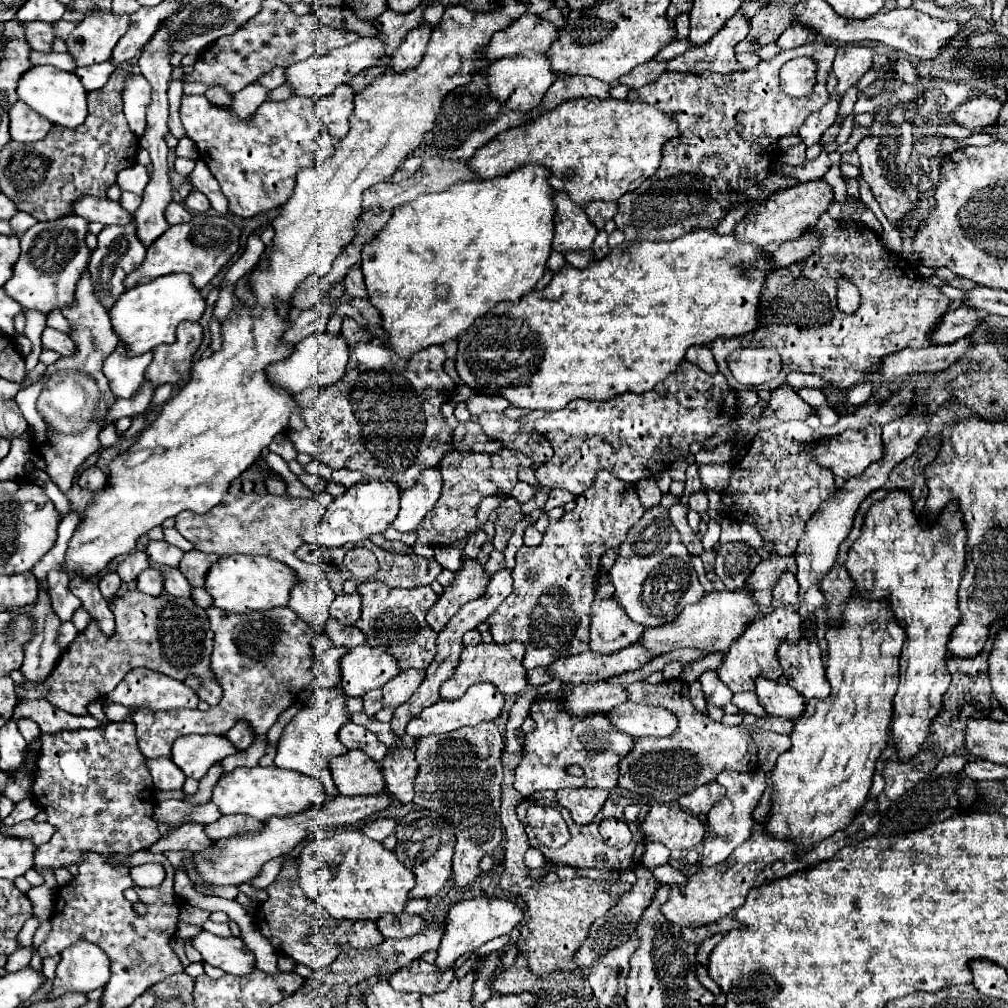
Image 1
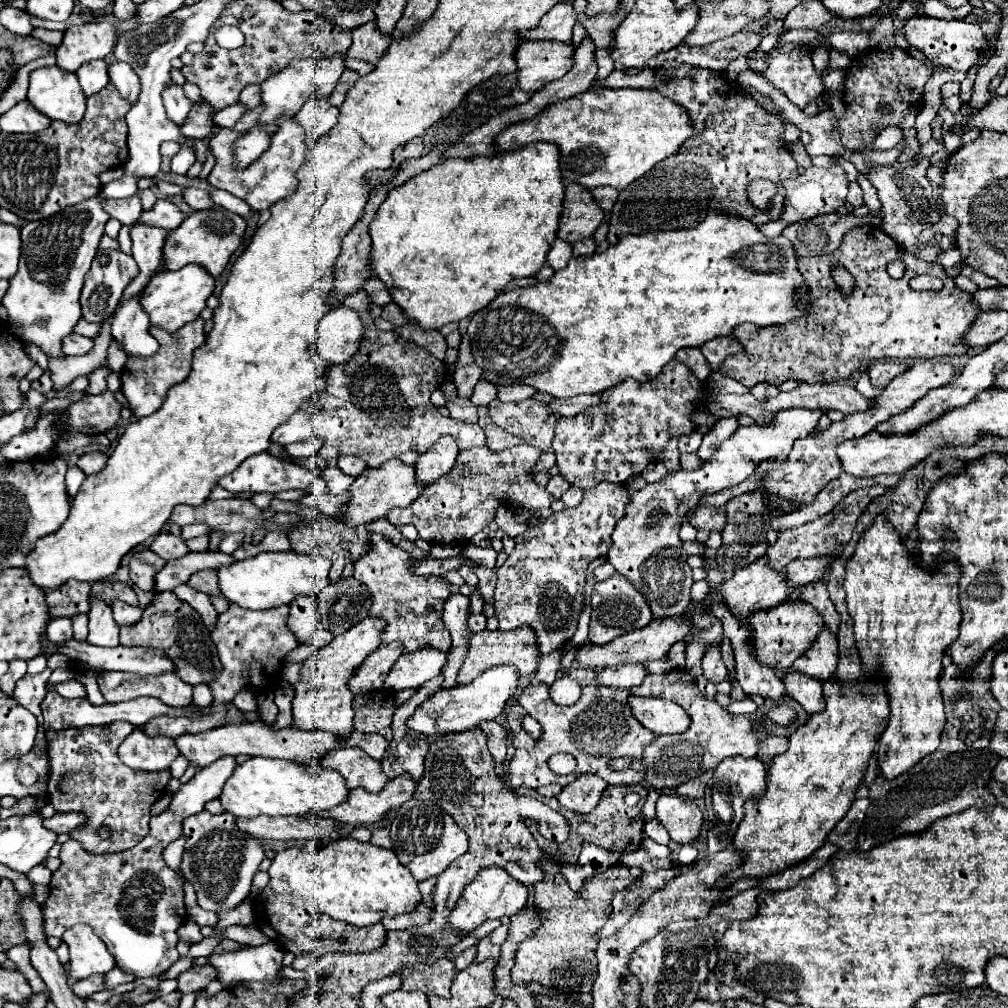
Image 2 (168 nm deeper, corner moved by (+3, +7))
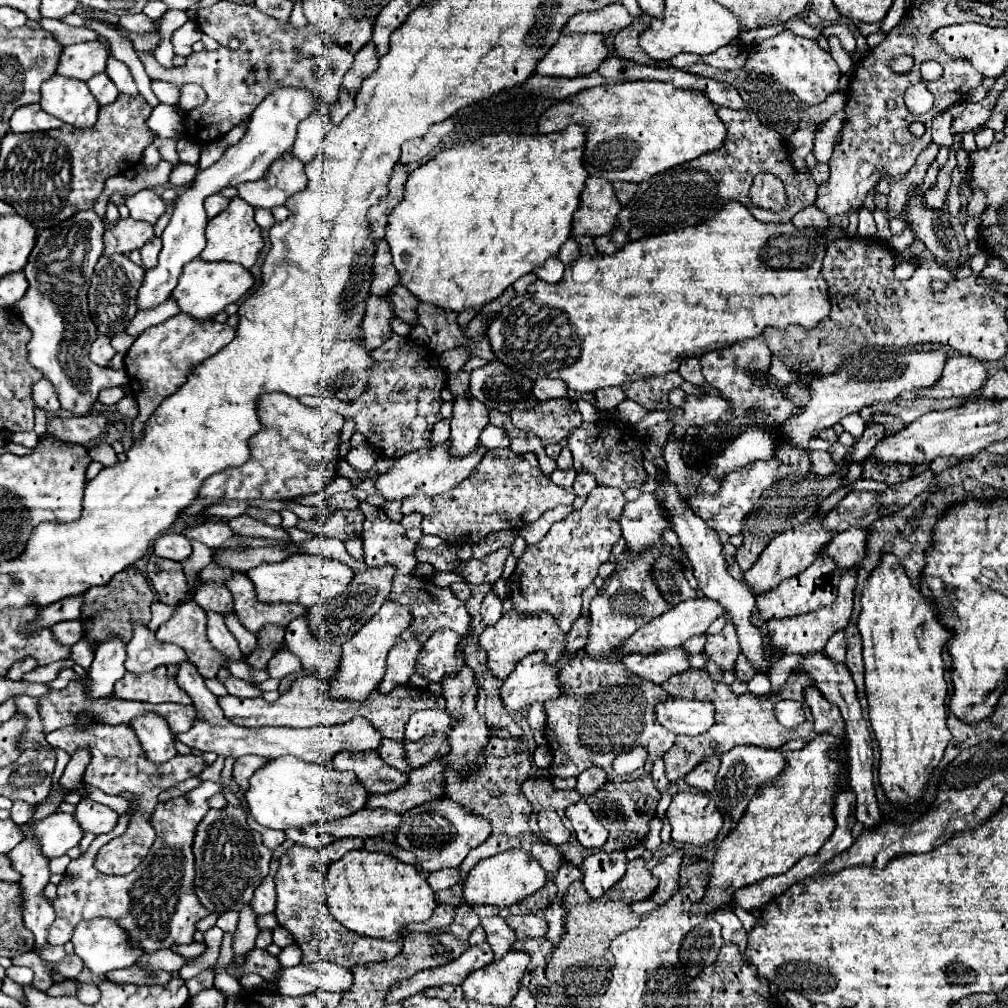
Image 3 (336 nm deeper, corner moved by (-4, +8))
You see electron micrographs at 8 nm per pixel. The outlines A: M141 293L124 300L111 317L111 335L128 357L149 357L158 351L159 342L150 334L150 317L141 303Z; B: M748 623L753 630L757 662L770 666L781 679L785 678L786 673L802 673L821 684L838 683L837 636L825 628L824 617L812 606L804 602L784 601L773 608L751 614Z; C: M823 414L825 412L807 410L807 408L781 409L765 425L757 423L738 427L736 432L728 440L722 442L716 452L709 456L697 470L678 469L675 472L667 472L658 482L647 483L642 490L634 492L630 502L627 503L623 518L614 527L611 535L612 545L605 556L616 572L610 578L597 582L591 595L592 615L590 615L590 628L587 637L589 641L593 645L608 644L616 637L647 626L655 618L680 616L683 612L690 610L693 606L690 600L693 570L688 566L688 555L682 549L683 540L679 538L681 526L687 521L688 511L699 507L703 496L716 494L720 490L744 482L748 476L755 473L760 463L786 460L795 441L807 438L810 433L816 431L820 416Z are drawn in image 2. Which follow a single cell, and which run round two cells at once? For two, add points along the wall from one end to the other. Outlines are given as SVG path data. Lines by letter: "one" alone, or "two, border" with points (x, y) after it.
A: one
B: two, border (824, 627), (807, 650), (789, 666), (777, 671)
C: two, border (616, 572), (622, 573), (631, 581), (645, 600), (653, 618)

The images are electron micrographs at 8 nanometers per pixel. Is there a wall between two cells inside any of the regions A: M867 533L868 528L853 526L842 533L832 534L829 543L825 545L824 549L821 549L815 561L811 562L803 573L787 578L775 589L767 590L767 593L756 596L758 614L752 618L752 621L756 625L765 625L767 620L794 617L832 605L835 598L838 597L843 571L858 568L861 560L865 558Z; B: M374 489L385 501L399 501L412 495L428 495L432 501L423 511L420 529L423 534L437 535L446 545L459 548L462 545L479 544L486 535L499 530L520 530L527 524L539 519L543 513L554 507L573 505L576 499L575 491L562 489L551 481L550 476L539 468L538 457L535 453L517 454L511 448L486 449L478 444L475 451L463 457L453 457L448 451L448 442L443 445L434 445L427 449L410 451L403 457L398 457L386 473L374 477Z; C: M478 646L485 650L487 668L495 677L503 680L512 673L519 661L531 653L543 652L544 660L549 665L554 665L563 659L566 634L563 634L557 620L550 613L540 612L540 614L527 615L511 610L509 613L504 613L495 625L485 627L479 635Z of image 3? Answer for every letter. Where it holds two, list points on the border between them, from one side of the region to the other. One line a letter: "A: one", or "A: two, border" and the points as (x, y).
A: two, border (818, 556), (829, 557), (842, 571)
B: two, border (488, 450), (463, 480), (446, 492), (436, 494), (432, 498)
C: one

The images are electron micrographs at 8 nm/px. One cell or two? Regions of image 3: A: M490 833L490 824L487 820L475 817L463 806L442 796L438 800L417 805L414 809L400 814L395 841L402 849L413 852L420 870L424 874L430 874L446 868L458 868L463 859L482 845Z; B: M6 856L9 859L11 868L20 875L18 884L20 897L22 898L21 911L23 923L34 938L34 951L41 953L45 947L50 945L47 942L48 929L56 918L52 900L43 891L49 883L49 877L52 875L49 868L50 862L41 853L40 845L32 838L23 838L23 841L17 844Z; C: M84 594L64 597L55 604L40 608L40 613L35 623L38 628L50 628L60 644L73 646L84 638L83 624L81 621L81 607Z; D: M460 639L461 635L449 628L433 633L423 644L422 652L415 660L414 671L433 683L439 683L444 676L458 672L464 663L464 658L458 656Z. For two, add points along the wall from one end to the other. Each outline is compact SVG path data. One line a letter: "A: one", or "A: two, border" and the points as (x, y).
A: one
B: one
C: two, border (79, 618), (60, 620), (50, 628)
D: one

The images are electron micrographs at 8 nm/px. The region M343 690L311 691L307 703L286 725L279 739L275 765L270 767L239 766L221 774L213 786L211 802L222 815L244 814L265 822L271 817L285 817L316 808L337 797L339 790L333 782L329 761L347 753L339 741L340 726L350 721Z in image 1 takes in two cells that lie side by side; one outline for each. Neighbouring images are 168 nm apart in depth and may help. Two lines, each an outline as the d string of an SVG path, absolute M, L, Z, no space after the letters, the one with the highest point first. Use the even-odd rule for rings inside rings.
M341 689L311 691L308 702L302 704L299 713L283 729L279 744L276 745L277 756L274 758L274 766L284 770L303 772L308 777L320 781L324 787L326 801L331 801L339 794L332 779L329 761L338 757L338 754L347 753L348 750L338 738L340 726L350 721L346 700L346 695Z
M239 766L221 774L213 786L211 802L222 815L244 814L265 822L271 817L285 817L316 808L326 803L323 784L303 772L284 770L280 767Z

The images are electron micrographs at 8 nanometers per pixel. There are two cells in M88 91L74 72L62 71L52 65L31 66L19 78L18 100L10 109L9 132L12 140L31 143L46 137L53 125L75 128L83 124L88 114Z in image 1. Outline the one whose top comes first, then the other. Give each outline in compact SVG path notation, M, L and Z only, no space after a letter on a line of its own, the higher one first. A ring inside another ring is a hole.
M52 65L31 66L31 69L21 75L17 85L18 100L27 103L31 109L51 121L53 125L71 129L79 127L87 118L87 93L74 72L62 71Z
M17 100L10 109L9 132L12 140L31 143L46 137L53 123L31 109L27 103Z

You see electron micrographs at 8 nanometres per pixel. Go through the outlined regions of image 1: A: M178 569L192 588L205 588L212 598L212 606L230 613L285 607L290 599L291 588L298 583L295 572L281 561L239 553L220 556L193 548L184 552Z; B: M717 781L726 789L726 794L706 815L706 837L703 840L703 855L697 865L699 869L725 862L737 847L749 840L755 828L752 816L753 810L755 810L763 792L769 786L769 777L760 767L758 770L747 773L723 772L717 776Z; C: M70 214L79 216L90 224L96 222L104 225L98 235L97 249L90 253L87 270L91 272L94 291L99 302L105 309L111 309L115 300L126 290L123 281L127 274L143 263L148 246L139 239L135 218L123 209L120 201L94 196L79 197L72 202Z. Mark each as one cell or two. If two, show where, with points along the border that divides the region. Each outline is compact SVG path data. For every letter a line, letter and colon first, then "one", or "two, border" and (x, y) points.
A: two, border (221, 558), (206, 571), (203, 578), (204, 587)
B: one
C: two, border (132, 216), (123, 224), (107, 224), (104, 226)

